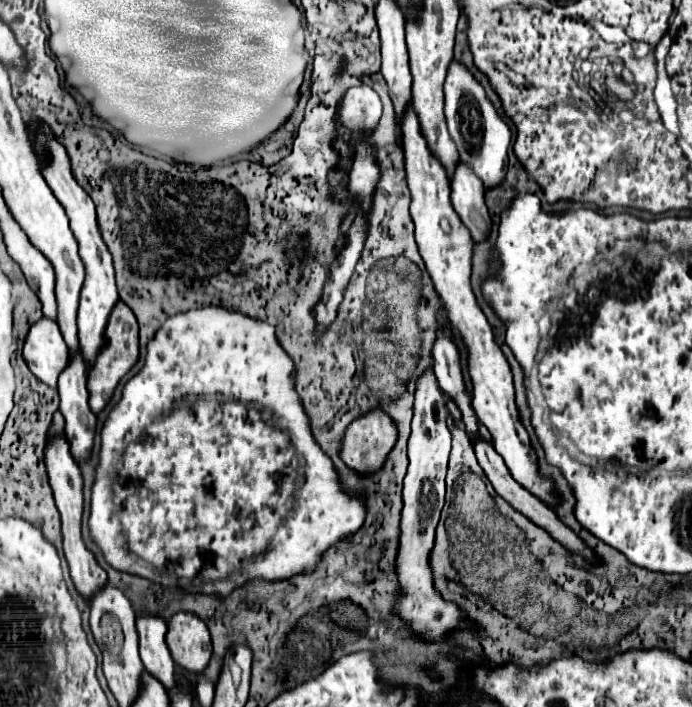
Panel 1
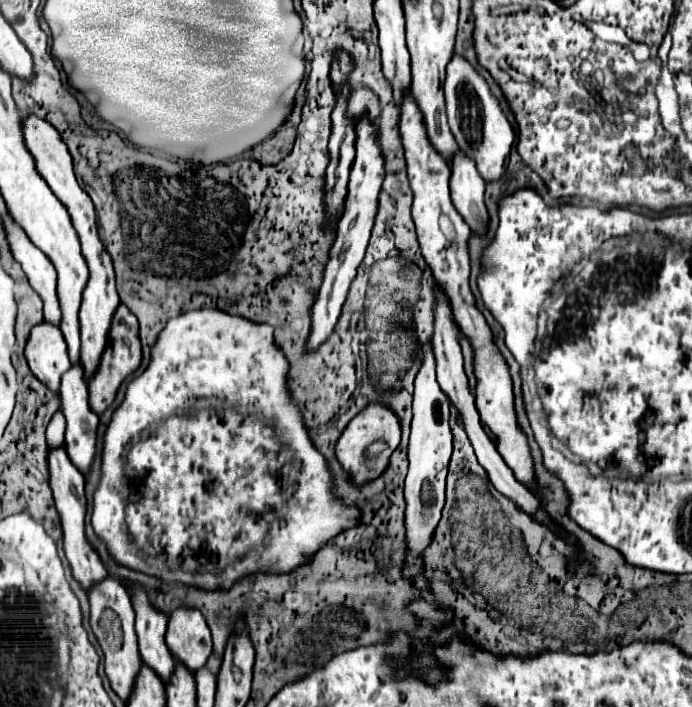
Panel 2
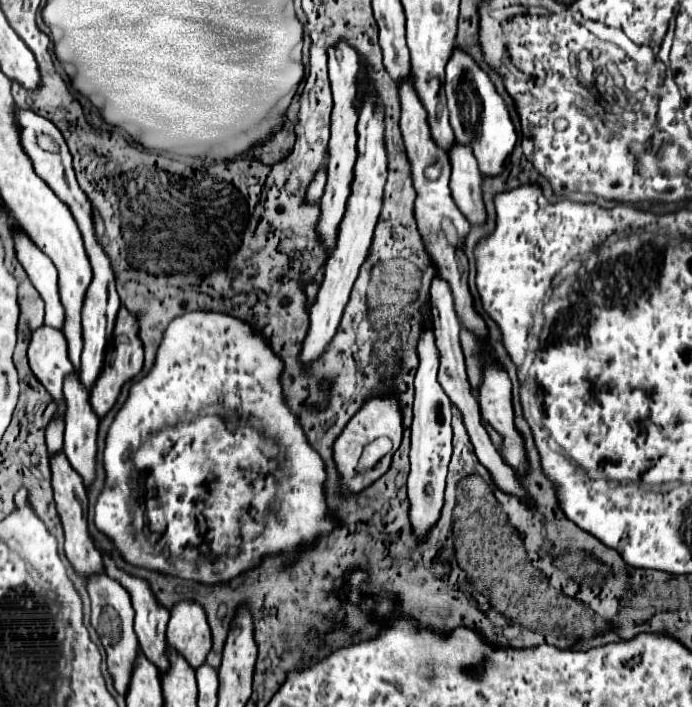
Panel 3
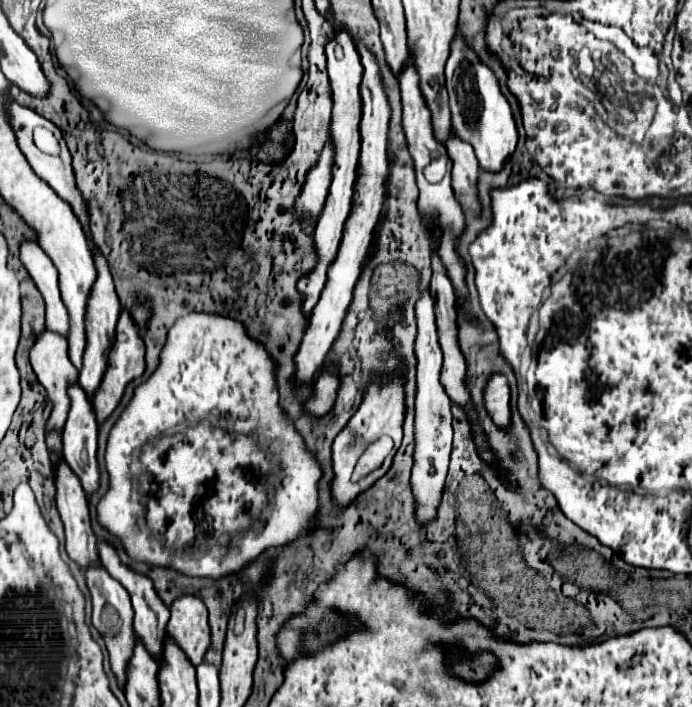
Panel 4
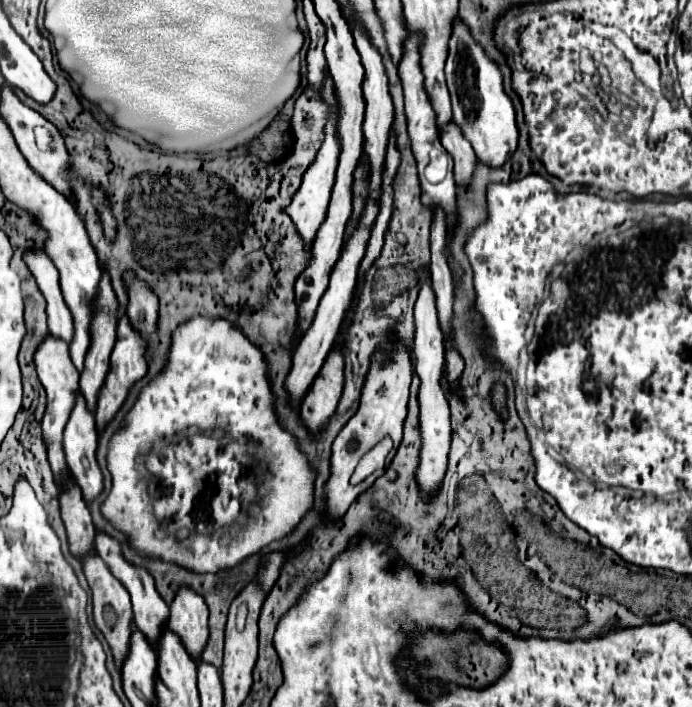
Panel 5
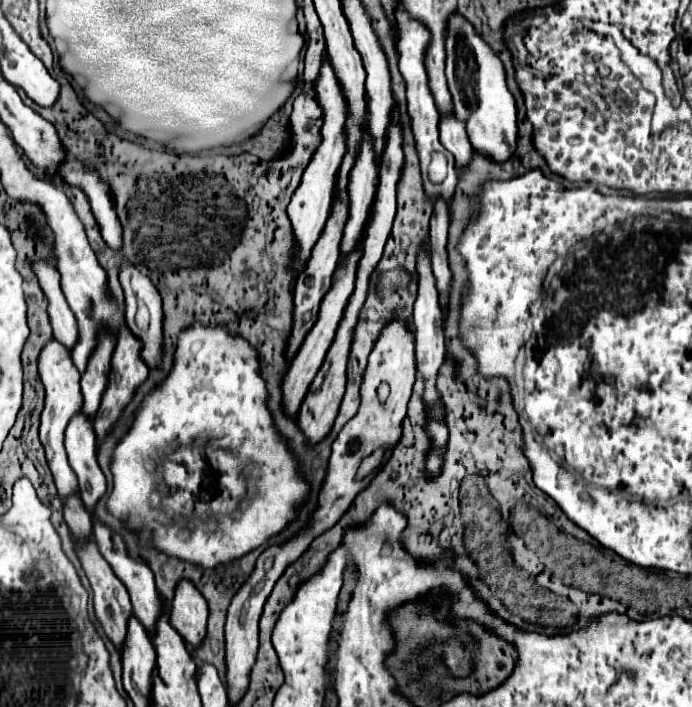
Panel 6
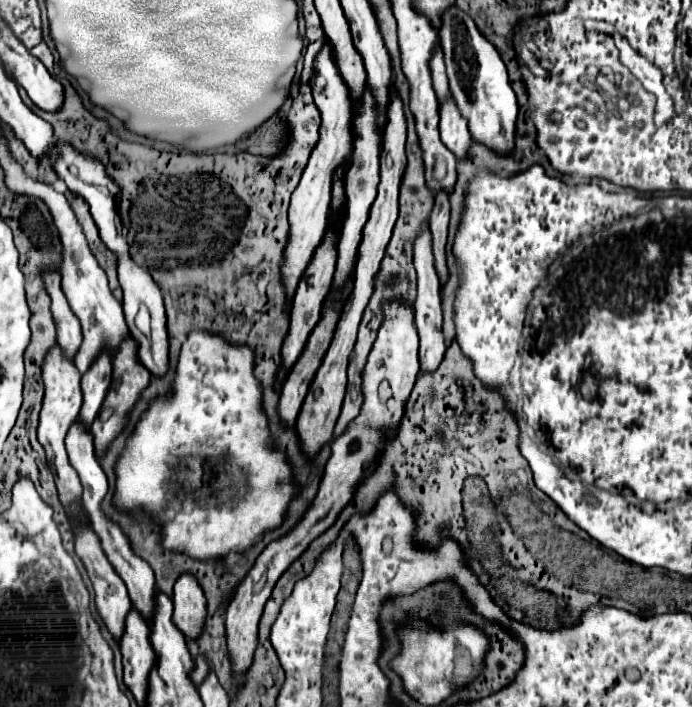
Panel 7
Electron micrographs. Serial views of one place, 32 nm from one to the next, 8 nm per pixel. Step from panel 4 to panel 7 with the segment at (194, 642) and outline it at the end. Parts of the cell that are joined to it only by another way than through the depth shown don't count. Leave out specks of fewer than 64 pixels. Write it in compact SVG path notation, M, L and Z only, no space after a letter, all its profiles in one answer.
M184 574L178 578L174 586L174 614L172 622L180 632L184 632L186 638L198 640L202 636L202 628L206 622L206 598L204 592L200 592L200 586L192 576Z

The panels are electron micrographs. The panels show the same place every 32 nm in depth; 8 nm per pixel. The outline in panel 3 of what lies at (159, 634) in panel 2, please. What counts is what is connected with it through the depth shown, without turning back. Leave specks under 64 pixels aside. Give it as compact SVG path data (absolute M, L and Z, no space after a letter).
M110 556L104 558L104 566L106 566L106 574L112 576L114 580L118 580L118 582L128 590L128 594L132 596L132 606L134 606L134 610L136 610L134 630L136 630L136 636L138 636L142 654L144 654L146 660L152 662L162 674L168 672L168 668L170 668L170 658L168 658L168 644L166 644L166 624L168 624L170 612L168 612L166 608L160 608L160 604L156 604L156 598L152 596L150 586L148 586L146 580L140 580L140 578L134 578L134 576L124 574L122 570L116 568L116 562L114 562Z

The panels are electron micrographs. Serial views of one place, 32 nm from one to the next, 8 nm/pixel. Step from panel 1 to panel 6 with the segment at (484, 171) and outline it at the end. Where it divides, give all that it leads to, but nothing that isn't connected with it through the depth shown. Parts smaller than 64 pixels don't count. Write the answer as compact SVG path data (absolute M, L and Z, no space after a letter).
M454 12L448 20L446 32L446 78L448 88L452 94L454 116L466 124L468 140L472 142L474 150L482 156L488 156L492 162L500 164L512 156L516 150L516 104L506 88L506 74L502 62L490 50L484 40L480 40L458 12Z

